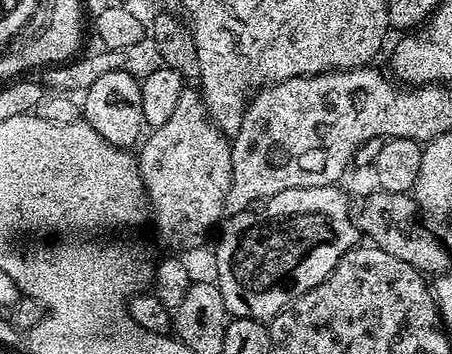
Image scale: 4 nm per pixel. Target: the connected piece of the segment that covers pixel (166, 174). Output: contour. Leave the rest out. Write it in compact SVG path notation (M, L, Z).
M187 88L181 93L171 120L150 129L140 150L137 168L145 187L147 210L151 218L153 214L158 236L167 245L185 246L223 218L233 147L230 139L209 121L205 103L196 89Z

